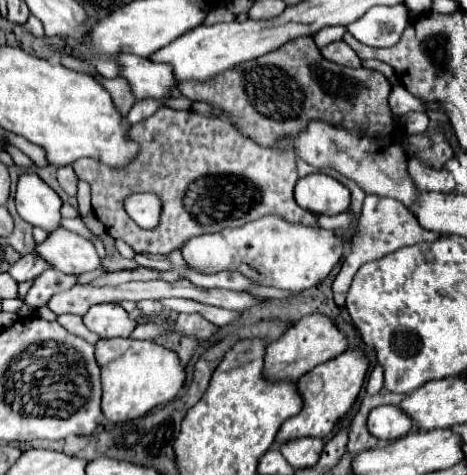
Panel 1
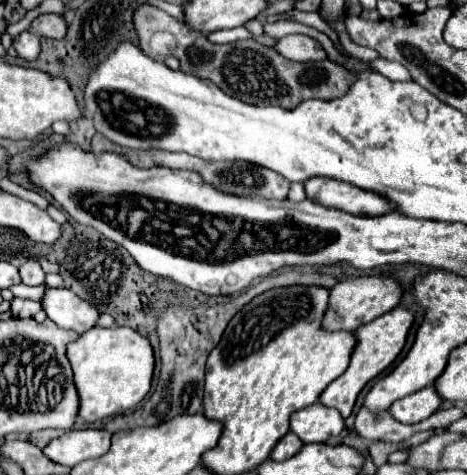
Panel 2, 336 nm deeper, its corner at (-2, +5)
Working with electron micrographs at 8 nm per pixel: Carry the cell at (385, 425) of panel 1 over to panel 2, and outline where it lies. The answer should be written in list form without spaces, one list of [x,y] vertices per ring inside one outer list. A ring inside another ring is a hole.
[[[427,386],[407,398],[393,402],[389,414],[401,424],[415,424],[429,418],[439,408],[439,404],[441,404],[439,394],[435,392],[433,386]]]

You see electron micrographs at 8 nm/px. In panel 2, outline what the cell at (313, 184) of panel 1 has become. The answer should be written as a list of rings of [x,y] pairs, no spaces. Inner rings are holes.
[[[309,178],[303,186],[309,200],[327,208],[351,212],[353,216],[381,216],[395,208],[389,200],[383,200],[383,196],[375,196],[373,192],[341,180]]]

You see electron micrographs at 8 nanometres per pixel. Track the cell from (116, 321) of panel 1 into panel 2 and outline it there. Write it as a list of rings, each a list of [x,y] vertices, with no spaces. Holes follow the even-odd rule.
[[[47,288],[41,304],[59,328],[75,330],[79,334],[91,330],[99,320],[99,310],[67,288]]]

